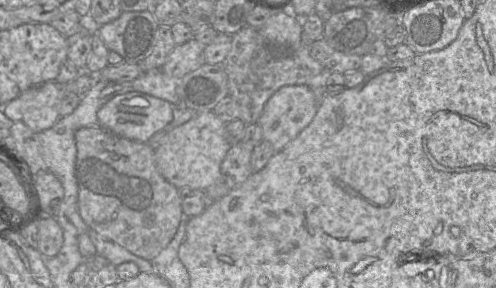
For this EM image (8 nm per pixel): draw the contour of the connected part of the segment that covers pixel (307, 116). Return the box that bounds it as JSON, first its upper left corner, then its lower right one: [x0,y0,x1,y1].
[257,85,318,152]

